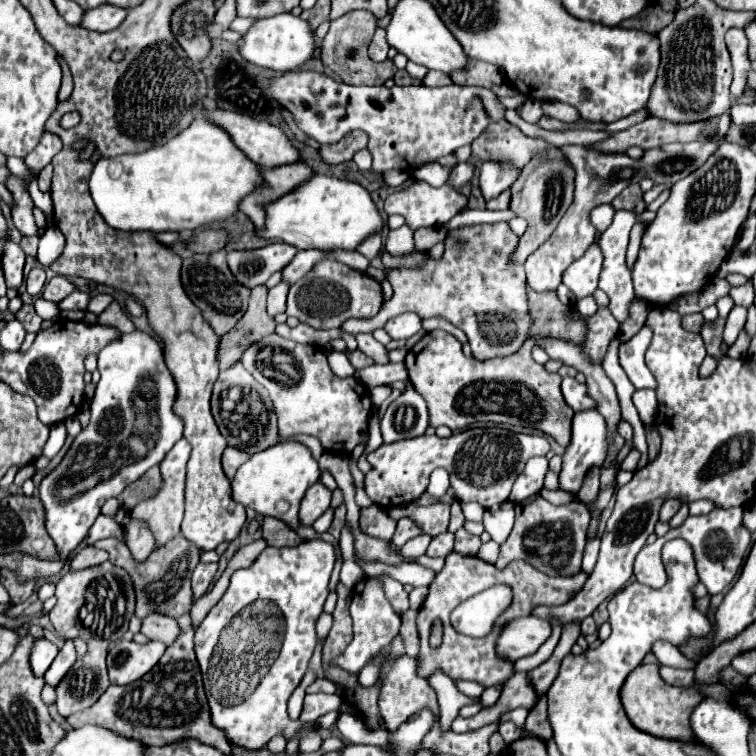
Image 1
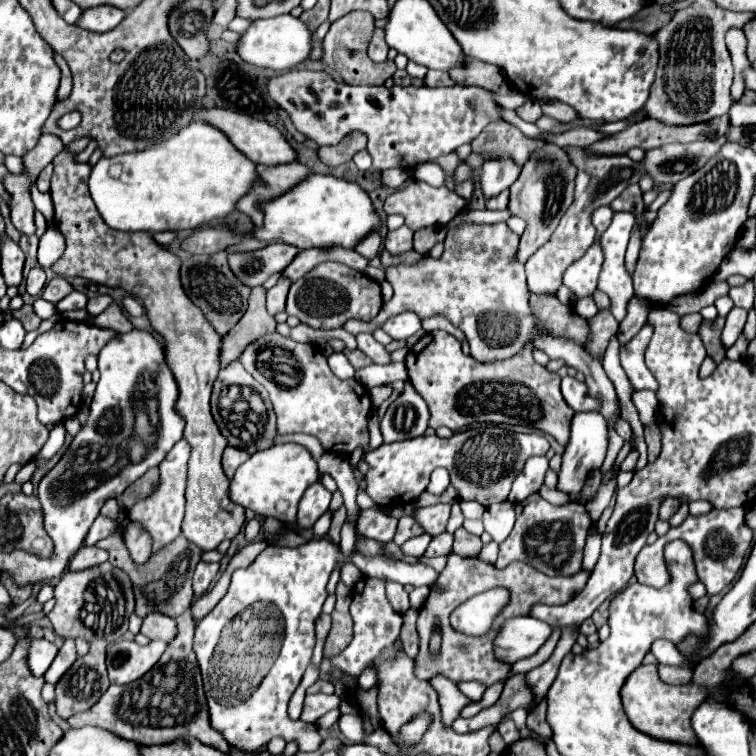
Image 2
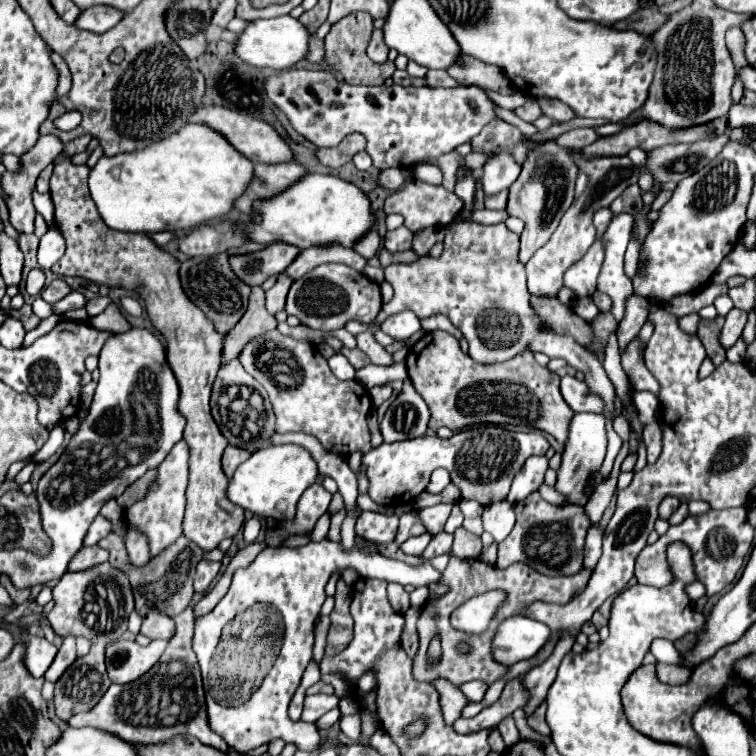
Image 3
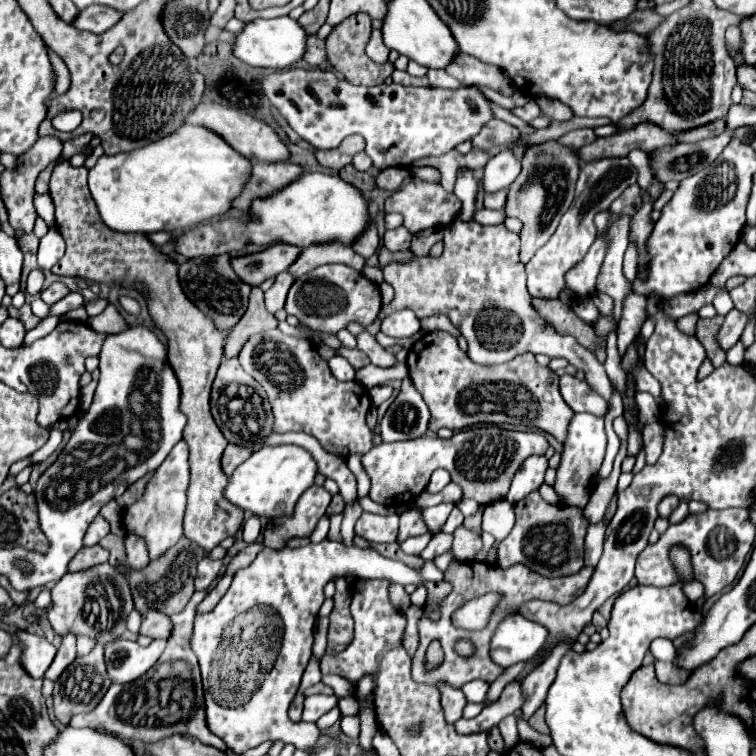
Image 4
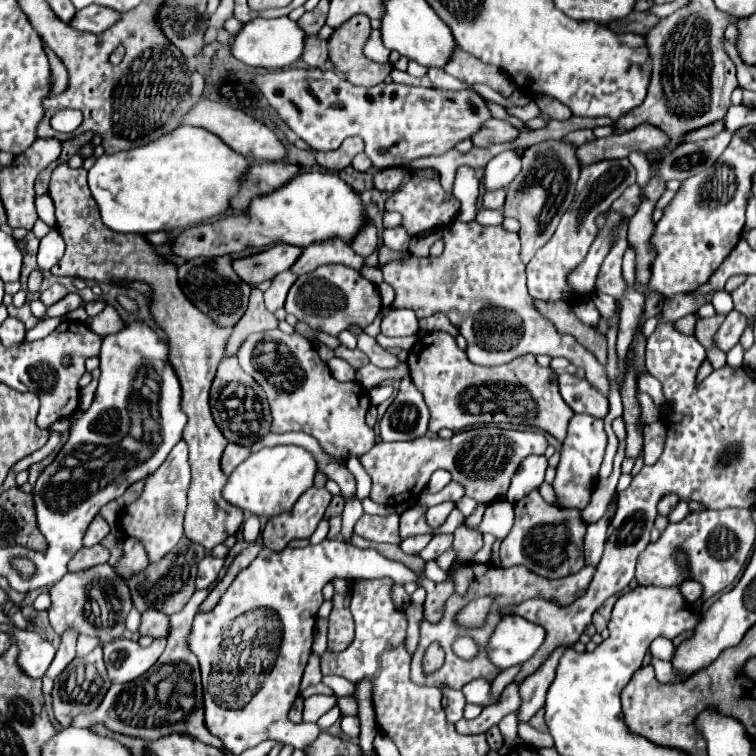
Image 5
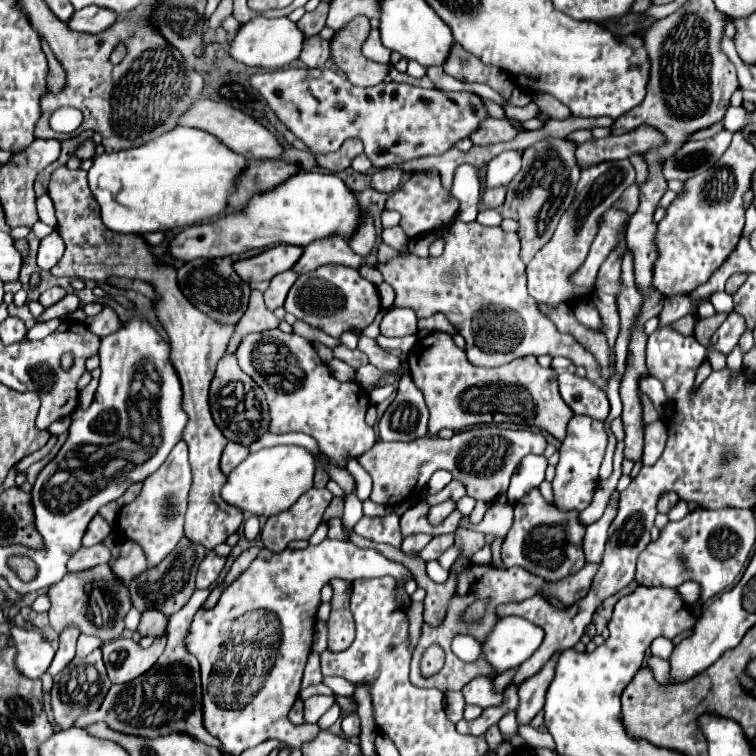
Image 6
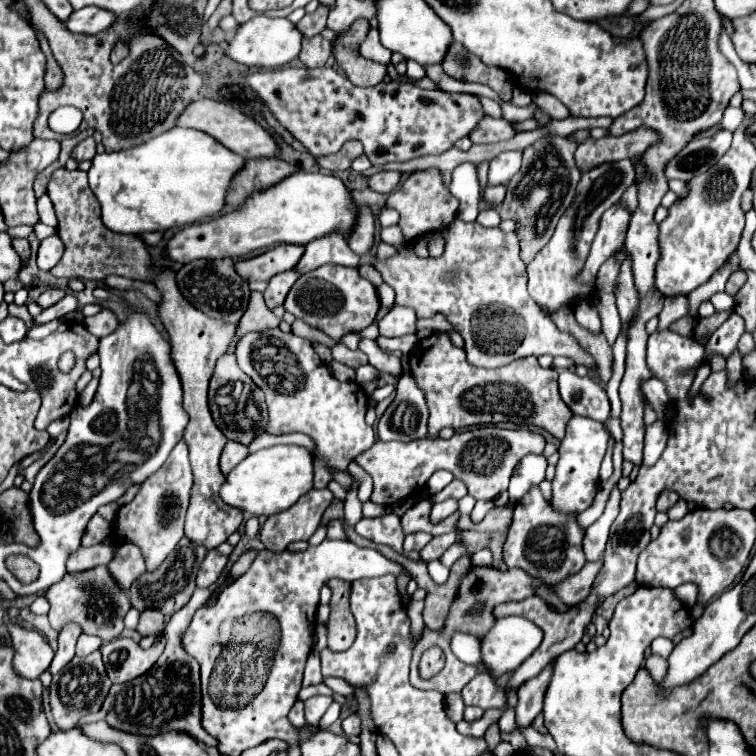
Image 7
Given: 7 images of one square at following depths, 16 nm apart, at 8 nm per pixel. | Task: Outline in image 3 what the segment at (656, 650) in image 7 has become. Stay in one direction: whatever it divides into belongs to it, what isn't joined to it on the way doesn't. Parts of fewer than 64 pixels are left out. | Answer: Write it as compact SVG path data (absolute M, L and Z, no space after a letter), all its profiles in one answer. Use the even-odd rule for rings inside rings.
M654 640L650 652L654 654L654 658L656 658L658 662L664 662L664 664L674 664L674 666L678 666L678 664L682 662L680 652L676 650L676 646L674 646L670 640Z

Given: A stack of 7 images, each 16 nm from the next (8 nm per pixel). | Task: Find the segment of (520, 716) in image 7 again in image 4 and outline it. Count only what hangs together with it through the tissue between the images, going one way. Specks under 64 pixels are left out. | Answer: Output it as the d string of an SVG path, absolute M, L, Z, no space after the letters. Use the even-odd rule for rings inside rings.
M564 640L560 642L552 654L538 666L534 668L530 674L524 676L522 680L522 692L526 696L526 702L522 706L522 714L524 714L524 720L528 720L544 702L544 696L556 676L556 670L558 670L558 664L562 660L562 656L572 648L572 642L570 640Z

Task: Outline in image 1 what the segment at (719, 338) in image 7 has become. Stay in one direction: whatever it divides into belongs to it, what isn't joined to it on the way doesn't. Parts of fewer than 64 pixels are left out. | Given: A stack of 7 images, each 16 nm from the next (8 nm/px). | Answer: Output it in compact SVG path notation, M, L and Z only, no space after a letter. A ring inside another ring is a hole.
M734 306L732 312L726 318L726 328L724 328L724 342L734 344L738 332L746 324L746 308L744 306Z

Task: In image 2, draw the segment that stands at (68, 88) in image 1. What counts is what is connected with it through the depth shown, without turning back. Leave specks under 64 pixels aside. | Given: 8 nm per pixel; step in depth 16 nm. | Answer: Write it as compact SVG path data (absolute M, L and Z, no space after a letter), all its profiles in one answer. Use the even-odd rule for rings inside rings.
M56 56L56 62L58 62L60 70L62 70L62 78L60 78L60 88L58 88L58 94L62 94L62 98L68 98L68 96L70 96L70 92L72 92L72 76L70 76L68 64L66 64L60 56Z

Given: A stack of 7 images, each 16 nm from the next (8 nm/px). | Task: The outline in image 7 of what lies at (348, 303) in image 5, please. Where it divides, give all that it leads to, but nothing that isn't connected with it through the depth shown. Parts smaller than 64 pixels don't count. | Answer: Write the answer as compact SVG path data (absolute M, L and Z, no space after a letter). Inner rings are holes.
M326 264L316 268L314 272L302 274L290 288L290 300L298 300L298 302L284 302L286 312L322 330L334 340L340 340L342 334L346 332L364 330L374 322L380 310L378 290L368 280L364 280L356 268L334 266L334 264Z

